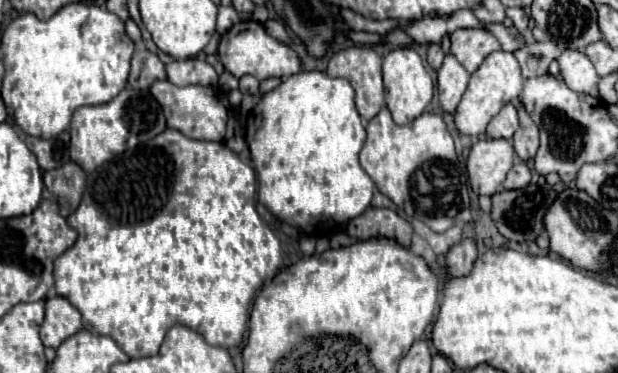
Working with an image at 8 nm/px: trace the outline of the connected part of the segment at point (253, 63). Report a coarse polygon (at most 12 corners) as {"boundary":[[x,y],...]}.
{"boundary":[[262,23],[232,25],[218,55],[234,77],[290,77],[302,61]]}

